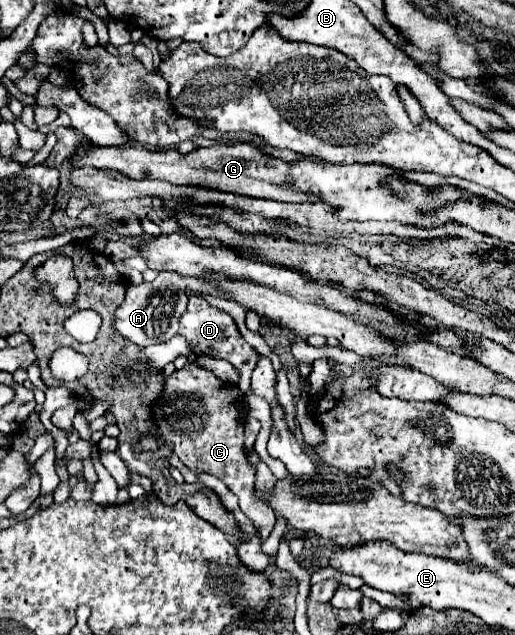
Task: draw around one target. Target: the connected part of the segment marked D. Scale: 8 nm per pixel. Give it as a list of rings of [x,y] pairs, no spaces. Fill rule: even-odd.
[[[191,296],[189,298],[189,304],[187,304],[187,312],[181,316],[181,328],[179,328],[179,334],[187,338],[191,350],[195,354],[209,354],[209,356],[215,356],[215,358],[225,358],[227,362],[231,362],[239,372],[241,372],[241,380],[239,380],[239,388],[245,392],[249,388],[249,378],[251,378],[251,372],[257,364],[257,350],[253,350],[241,336],[239,336],[239,330],[237,330],[237,324],[233,322],[233,318],[223,312],[223,310],[217,310],[213,306],[209,306],[203,298],[199,296]]]

